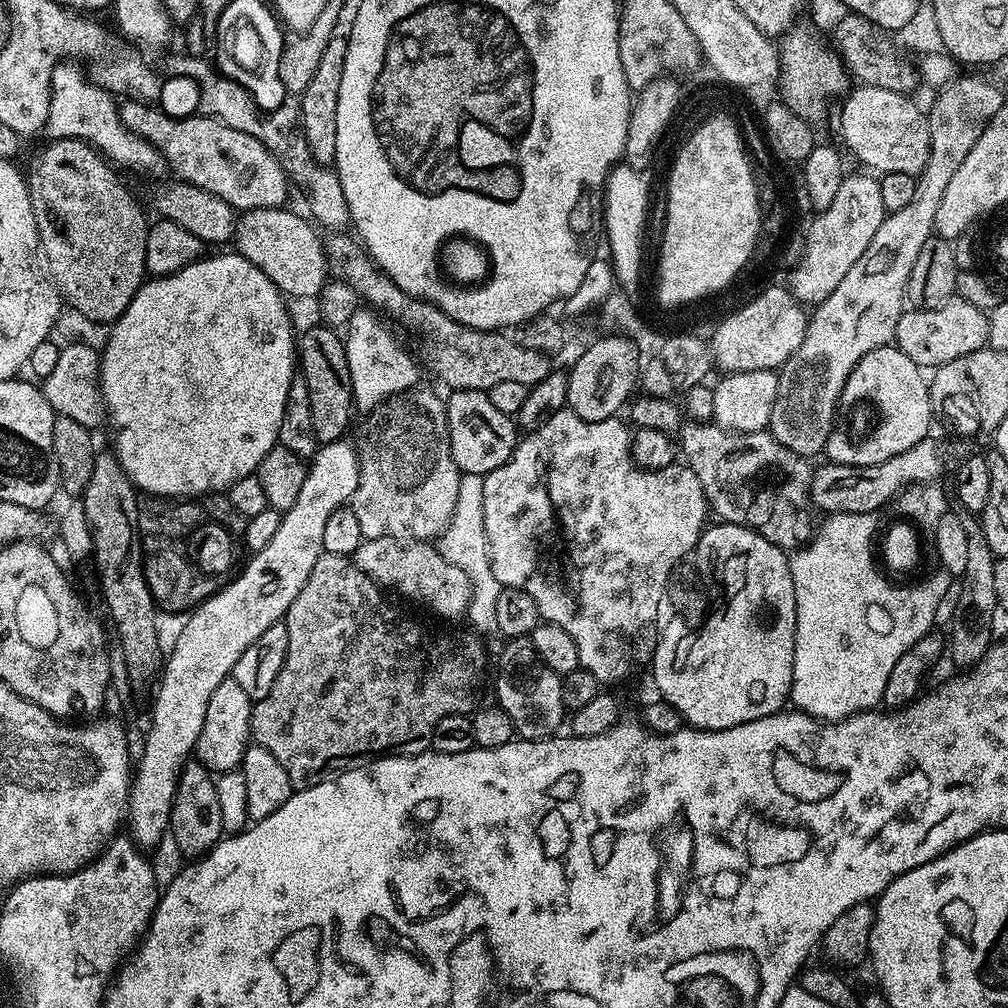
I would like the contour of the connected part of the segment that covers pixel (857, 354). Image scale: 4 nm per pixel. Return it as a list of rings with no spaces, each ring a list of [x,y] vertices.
[[[957,75],[952,83],[945,84],[935,96],[932,109],[929,107],[926,112],[930,130],[930,154],[926,158],[926,166],[916,177],[914,199],[902,210],[885,215],[882,226],[878,226],[878,234],[874,234],[874,238],[870,238],[870,246],[862,250],[862,258],[858,258],[858,262],[850,266],[846,278],[838,282],[838,290],[834,290],[834,294],[830,294],[830,298],[826,298],[821,304],[815,305],[808,329],[802,338],[802,346],[798,346],[798,350],[794,350],[794,354],[790,354],[790,358],[778,369],[778,398],[774,398],[774,410],[770,414],[767,431],[778,442],[782,442],[782,446],[794,450],[799,456],[812,458],[815,452],[823,453],[824,444],[828,441],[832,425],[838,416],[840,395],[846,386],[846,378],[850,378],[854,366],[872,348],[882,348],[893,343],[898,318],[906,311],[908,279],[922,246],[926,246],[928,239],[934,235],[938,206],[942,206],[942,194],[946,194],[946,186],[950,178],[954,178],[958,166],[966,162],[966,154],[974,150],[974,142],[982,138],[982,130],[986,130],[994,114],[998,114],[998,110],[1006,103],[1003,90],[984,76]]]

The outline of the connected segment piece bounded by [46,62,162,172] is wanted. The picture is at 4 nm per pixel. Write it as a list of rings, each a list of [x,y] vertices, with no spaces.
[[[61,62],[53,70],[52,97],[46,126],[57,129],[64,138],[88,141],[105,161],[111,162],[117,169],[156,172],[162,168],[160,151],[150,146],[150,142],[146,142],[138,134],[128,131],[127,126],[120,121],[120,110],[113,93],[95,82],[89,82],[86,72],[80,68],[83,67],[76,62]]]

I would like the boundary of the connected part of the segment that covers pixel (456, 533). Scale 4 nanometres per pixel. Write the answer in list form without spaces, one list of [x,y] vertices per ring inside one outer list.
[[[478,474],[461,475],[458,486],[458,502],[454,506],[454,514],[450,518],[450,522],[438,537],[438,547],[442,558],[446,558],[446,562],[458,566],[458,570],[462,570],[462,574],[466,574],[466,578],[471,582],[472,600],[468,604],[466,620],[473,624],[469,625],[481,637],[488,638],[488,635],[498,633],[498,618],[494,615],[494,606],[498,602],[498,594],[502,585],[498,582],[498,578],[494,578],[492,559],[488,549],[486,522],[482,514],[483,485],[483,476]]]

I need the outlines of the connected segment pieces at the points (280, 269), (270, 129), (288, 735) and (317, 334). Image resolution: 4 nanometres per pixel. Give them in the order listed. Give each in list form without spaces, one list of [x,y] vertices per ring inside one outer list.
[[[287,207],[279,208],[249,208],[236,221],[234,233],[234,248],[240,255],[245,256],[270,282],[274,282],[276,289],[285,297],[312,296],[319,297],[320,291],[330,279],[328,271],[328,255],[324,252],[325,241],[315,232],[313,225],[303,220],[296,212],[287,212]]]
[[[284,105],[274,112],[265,115],[258,123],[251,127],[252,136],[262,141],[279,161],[288,179],[293,185],[300,186],[308,200],[308,206],[314,216],[315,223],[320,222],[329,231],[343,231],[345,225],[351,223],[349,207],[346,206],[346,196],[342,191],[342,184],[337,173],[327,165],[317,163],[306,143],[304,132],[300,128],[300,114],[291,105]]]
[[[325,551],[318,558],[318,562],[314,562],[314,570],[310,570],[310,578],[306,578],[306,586],[298,590],[298,598],[290,602],[290,610],[282,621],[286,626],[286,642],[288,643],[284,665],[282,670],[278,670],[278,678],[274,678],[274,686],[270,686],[266,698],[255,701],[252,705],[250,736],[255,743],[270,750],[274,758],[278,758],[282,770],[290,774],[293,789],[307,788],[308,785],[317,783],[329,770],[340,770],[365,758],[416,756],[420,752],[429,751],[428,739],[439,720],[446,718],[446,714],[471,713],[477,707],[476,691],[479,690],[480,679],[484,676],[485,641],[472,630],[460,632],[457,636],[431,636],[422,625],[400,616],[399,610],[384,596],[387,596],[385,589],[372,581],[362,570],[358,570],[358,566],[352,559],[342,554]]]
[[[332,326],[308,328],[298,336],[298,372],[304,377],[306,390],[310,390],[310,418],[314,422],[314,434],[320,444],[332,444],[345,439],[344,431],[352,420],[354,401],[350,366],[346,362],[346,350],[341,333]]]

